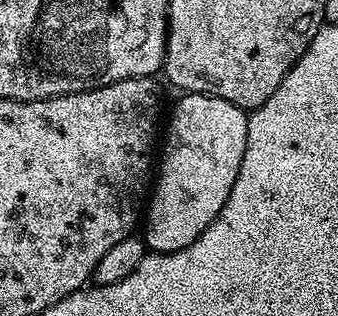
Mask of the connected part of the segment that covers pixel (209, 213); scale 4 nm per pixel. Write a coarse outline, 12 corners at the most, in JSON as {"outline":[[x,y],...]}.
{"outline":[[185,93],[163,131],[143,242],[191,245],[246,145],[242,108]]}

